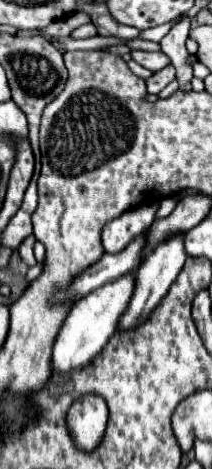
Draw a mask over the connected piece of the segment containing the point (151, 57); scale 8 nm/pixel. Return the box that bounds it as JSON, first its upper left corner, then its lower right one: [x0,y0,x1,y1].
[131,50,169,72]

